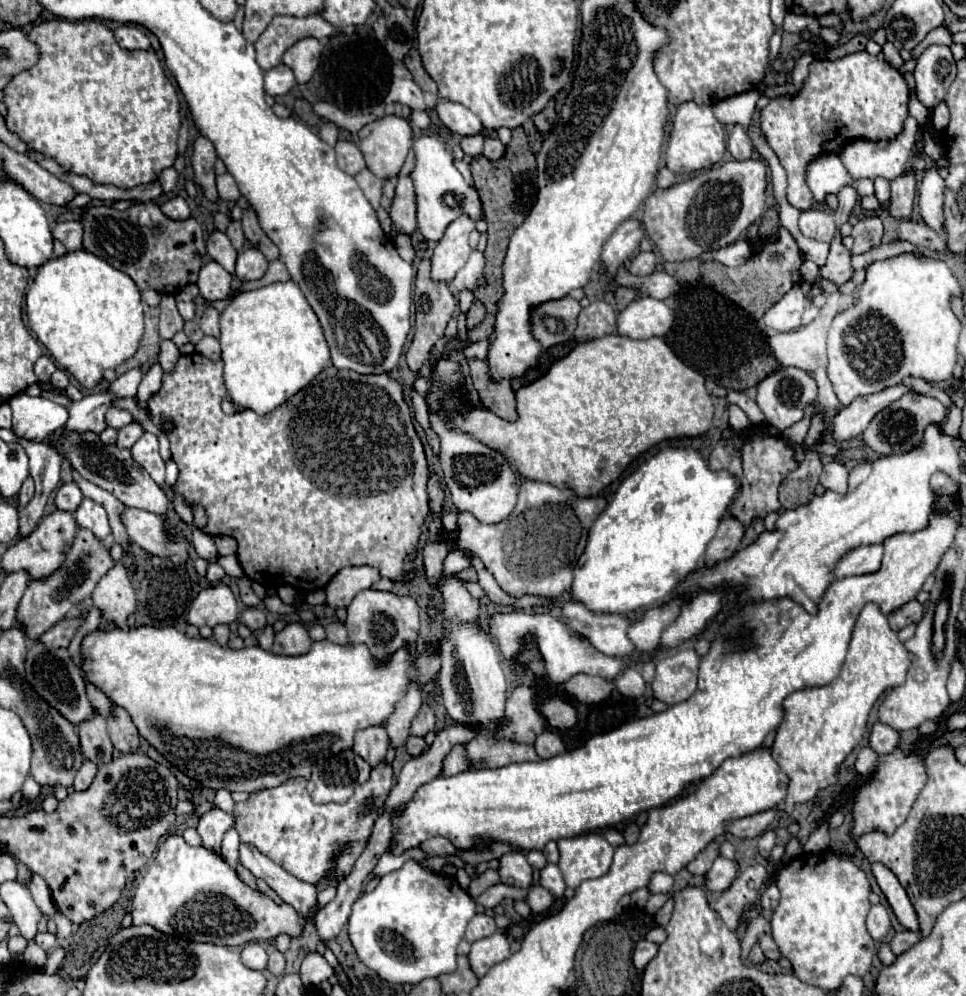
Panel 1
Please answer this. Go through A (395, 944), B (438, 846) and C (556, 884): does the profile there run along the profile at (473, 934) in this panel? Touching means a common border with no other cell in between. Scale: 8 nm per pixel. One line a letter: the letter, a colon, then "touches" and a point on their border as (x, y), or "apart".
A: touches (466, 925)
B: apart
C: apart

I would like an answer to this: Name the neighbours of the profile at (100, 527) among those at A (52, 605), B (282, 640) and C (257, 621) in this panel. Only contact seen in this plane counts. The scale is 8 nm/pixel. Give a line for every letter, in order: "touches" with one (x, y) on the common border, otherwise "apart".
A: touches (93, 533)
B: apart
C: apart

